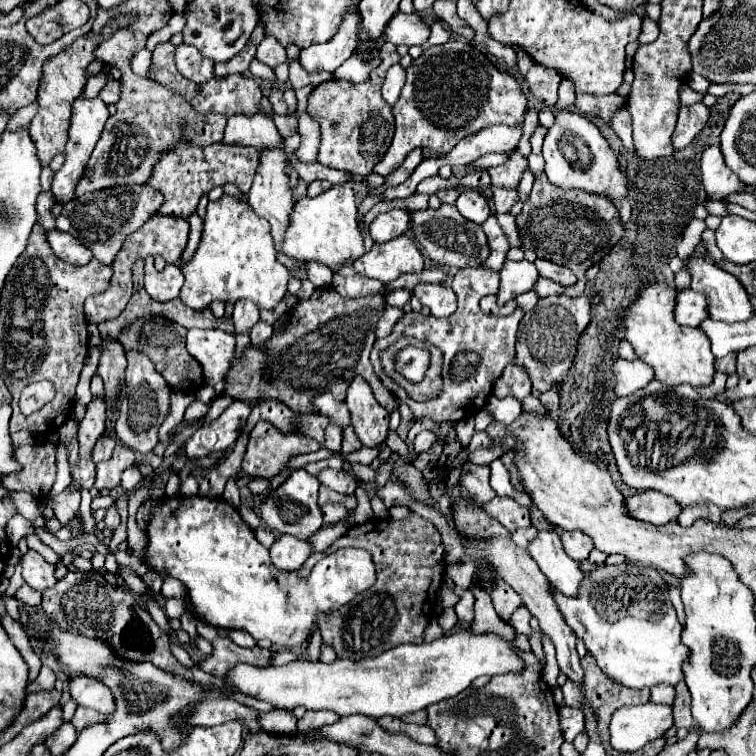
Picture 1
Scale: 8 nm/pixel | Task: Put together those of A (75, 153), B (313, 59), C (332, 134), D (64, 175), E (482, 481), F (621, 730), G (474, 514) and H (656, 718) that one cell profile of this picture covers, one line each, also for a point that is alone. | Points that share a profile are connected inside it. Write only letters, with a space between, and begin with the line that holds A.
A D
B
C
E G
F H

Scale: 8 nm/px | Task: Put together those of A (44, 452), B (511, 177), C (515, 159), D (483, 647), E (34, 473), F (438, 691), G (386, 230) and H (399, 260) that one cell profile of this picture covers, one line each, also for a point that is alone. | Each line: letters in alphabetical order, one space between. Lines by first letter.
A E
B C
D F
G
H

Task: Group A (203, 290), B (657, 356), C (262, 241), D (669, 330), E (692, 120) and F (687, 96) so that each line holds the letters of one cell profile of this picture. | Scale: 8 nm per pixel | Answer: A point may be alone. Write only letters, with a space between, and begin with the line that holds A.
A C
B D
E
F

